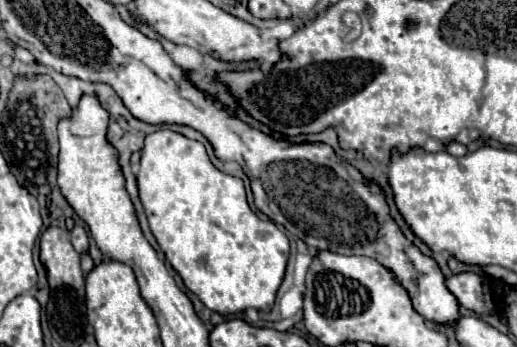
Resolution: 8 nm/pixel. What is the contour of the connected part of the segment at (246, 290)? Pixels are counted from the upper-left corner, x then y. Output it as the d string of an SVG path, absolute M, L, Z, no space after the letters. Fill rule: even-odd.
M166 129L148 135L142 149L138 191L150 231L164 251L168 263L208 309L220 315L242 313L250 307L256 311L272 309L288 261L288 239L274 223L266 223L252 213L246 201L242 179L218 171L210 163L202 143Z

